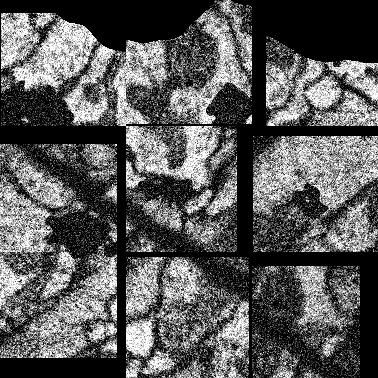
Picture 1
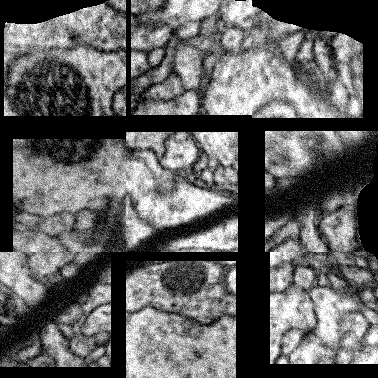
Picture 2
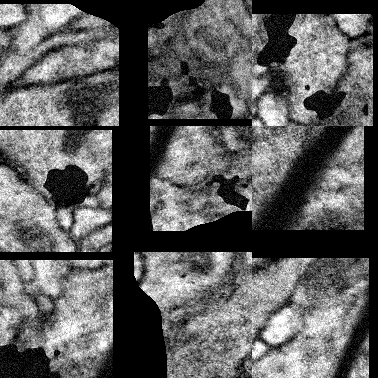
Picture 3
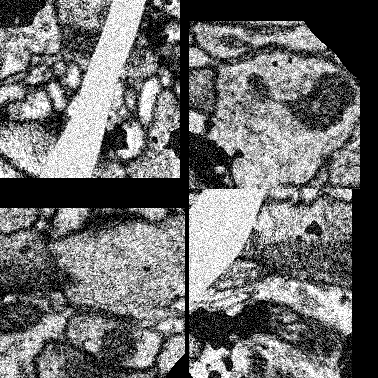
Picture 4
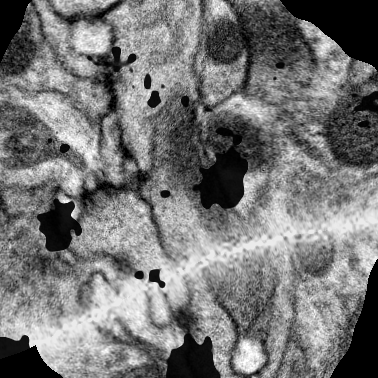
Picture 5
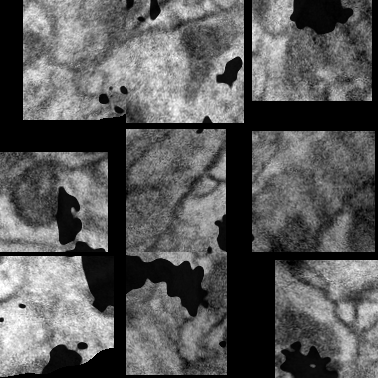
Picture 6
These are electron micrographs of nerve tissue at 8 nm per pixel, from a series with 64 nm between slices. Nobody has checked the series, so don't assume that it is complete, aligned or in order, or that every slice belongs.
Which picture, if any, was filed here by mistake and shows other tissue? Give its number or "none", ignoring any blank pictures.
2

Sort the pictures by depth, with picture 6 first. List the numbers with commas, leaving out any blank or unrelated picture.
6, 3, 5, 1, 4

